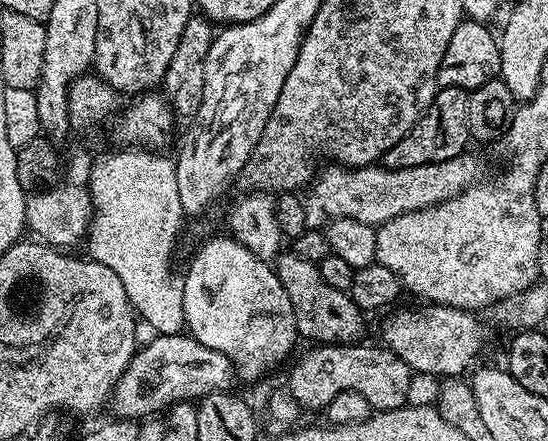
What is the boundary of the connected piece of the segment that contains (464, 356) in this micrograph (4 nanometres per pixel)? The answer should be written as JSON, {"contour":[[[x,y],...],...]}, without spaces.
{"contour":[[[430,304],[426,313],[413,313],[410,317],[393,317],[385,325],[384,344],[414,374],[430,373],[436,379],[457,379],[477,357],[485,345],[485,325],[476,312],[452,309],[449,305]]]}

